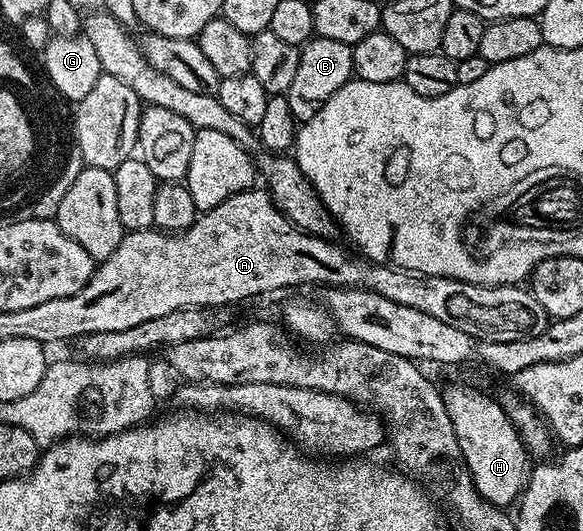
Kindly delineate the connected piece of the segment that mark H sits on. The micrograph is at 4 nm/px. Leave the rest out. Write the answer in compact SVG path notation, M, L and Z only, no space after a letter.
M450 385L441 390L441 395L446 401L448 419L452 419L452 431L456 431L456 443L460 443L476 491L490 505L513 506L528 480L528 454L501 400L493 401L488 394L466 385Z

